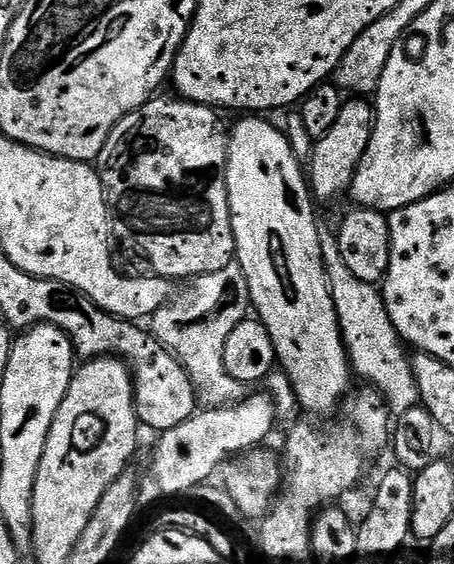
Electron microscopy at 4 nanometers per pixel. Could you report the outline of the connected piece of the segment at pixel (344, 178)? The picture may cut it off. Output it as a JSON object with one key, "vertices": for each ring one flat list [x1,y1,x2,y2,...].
{"vertices":[[362,97,347,98,332,129,328,129,328,133,324,133,324,137,320,137,313,144,314,152,310,155,310,167,308,163,308,186,311,196,319,204,330,203,349,192,350,182,354,179,356,169,368,149,368,141,374,132,376,111,365,101,367,100]]}

